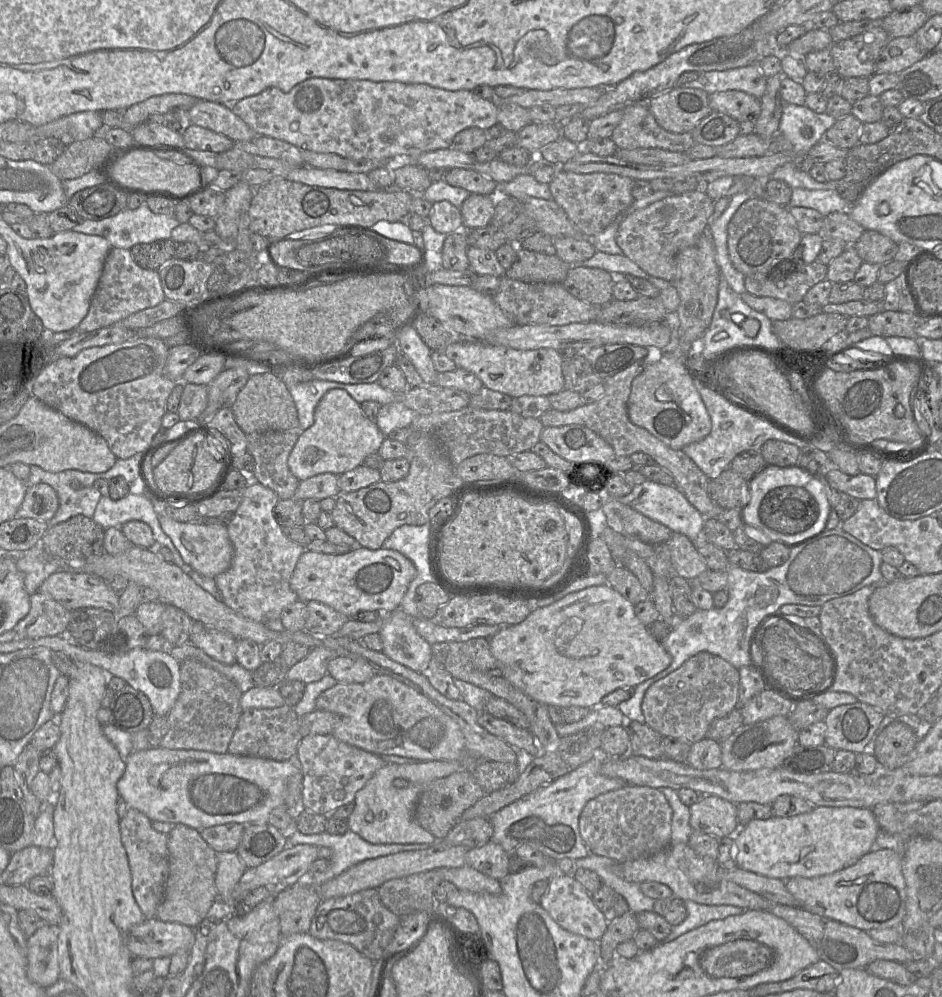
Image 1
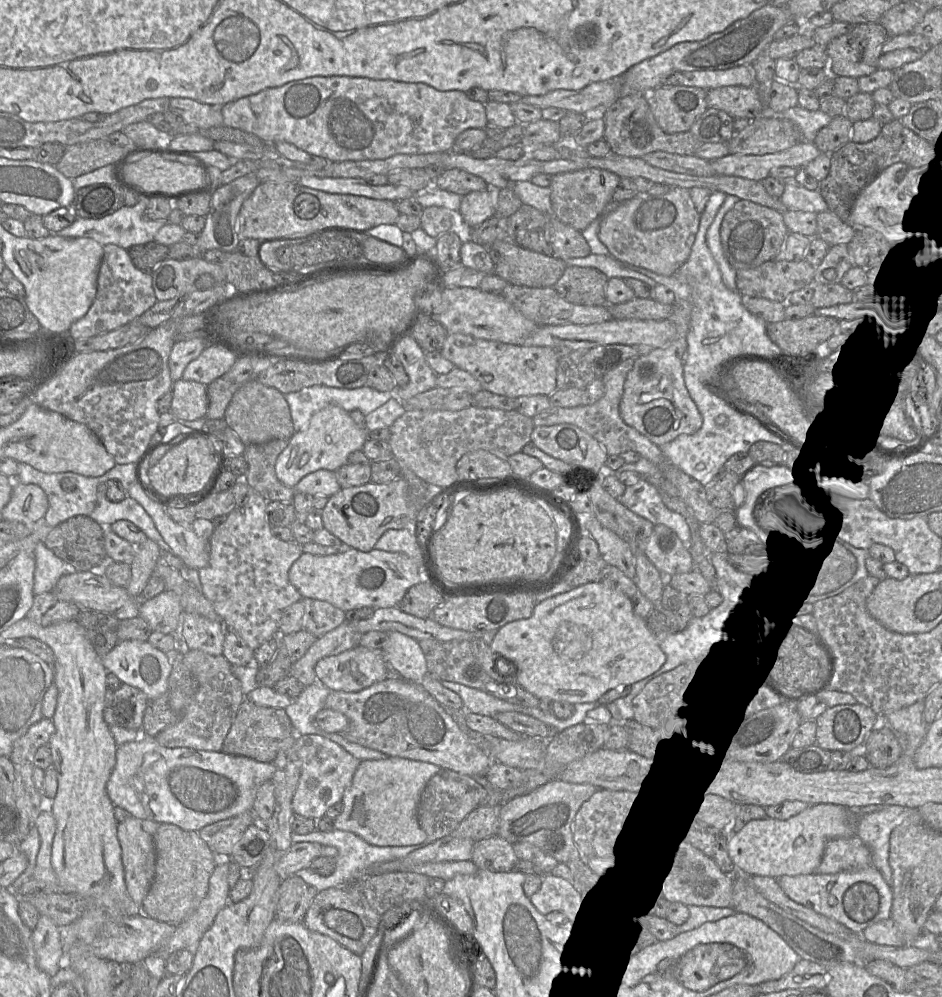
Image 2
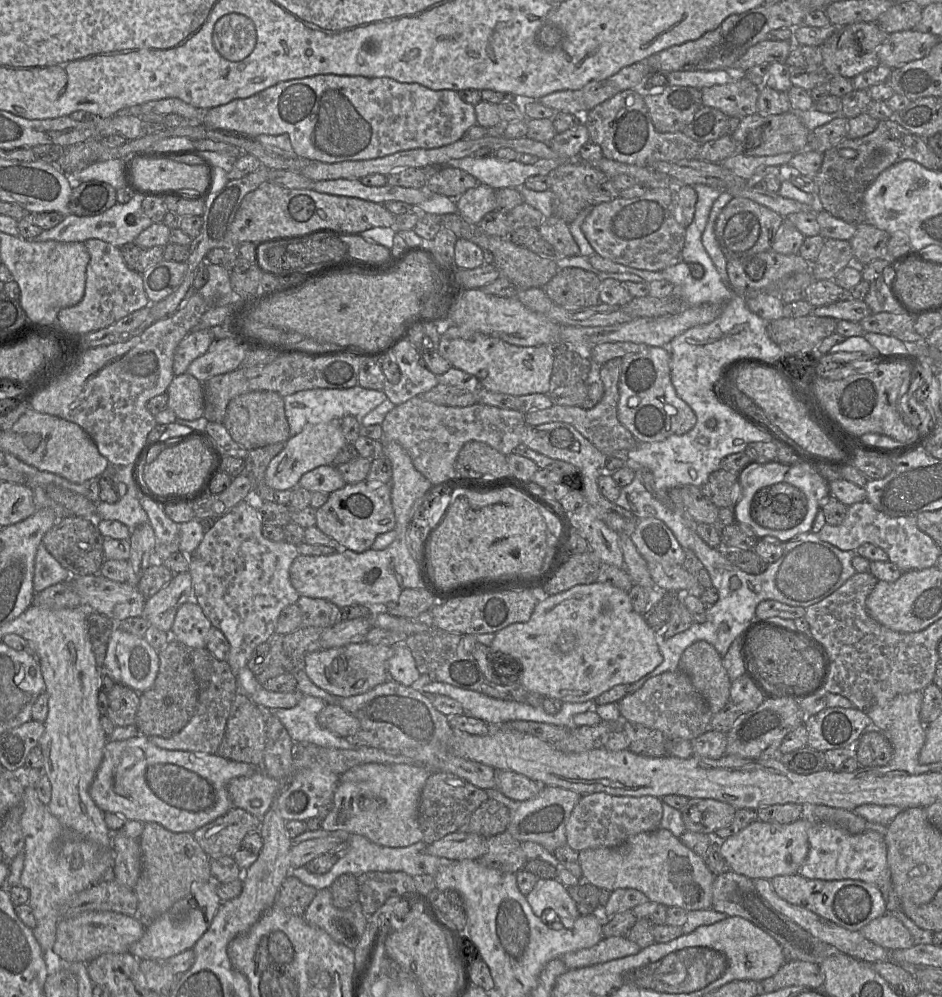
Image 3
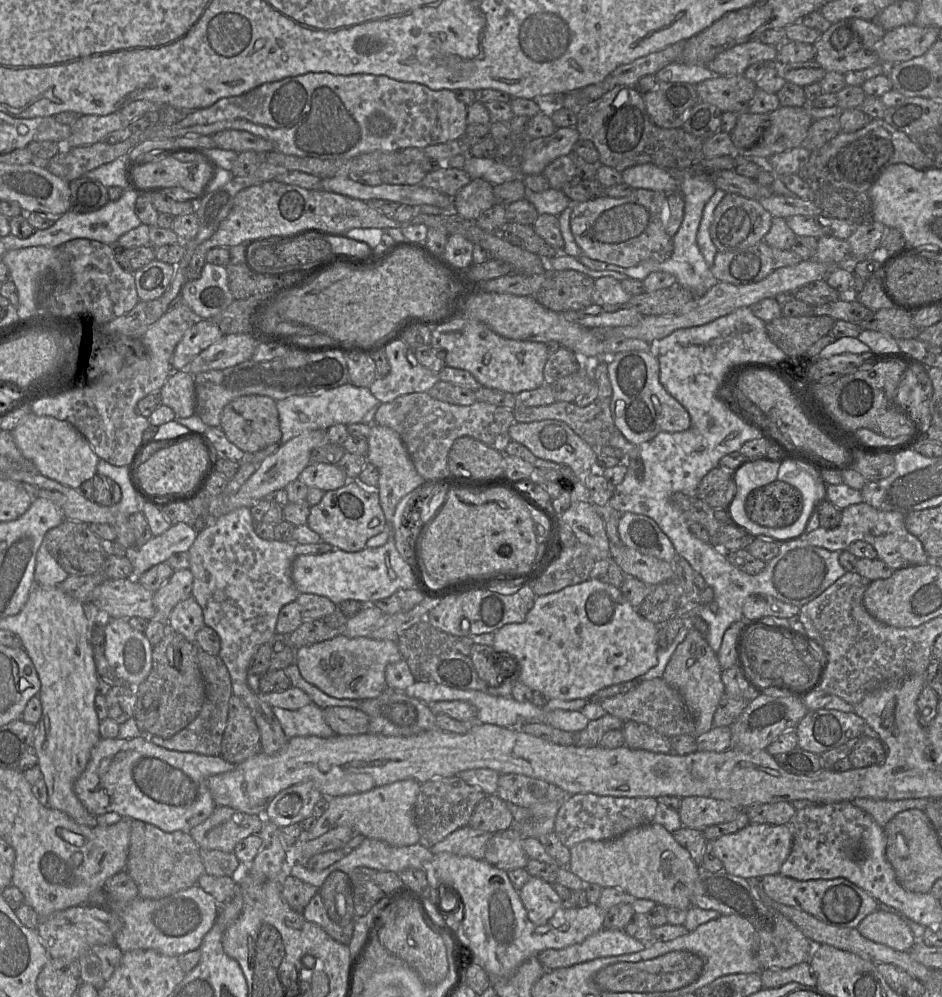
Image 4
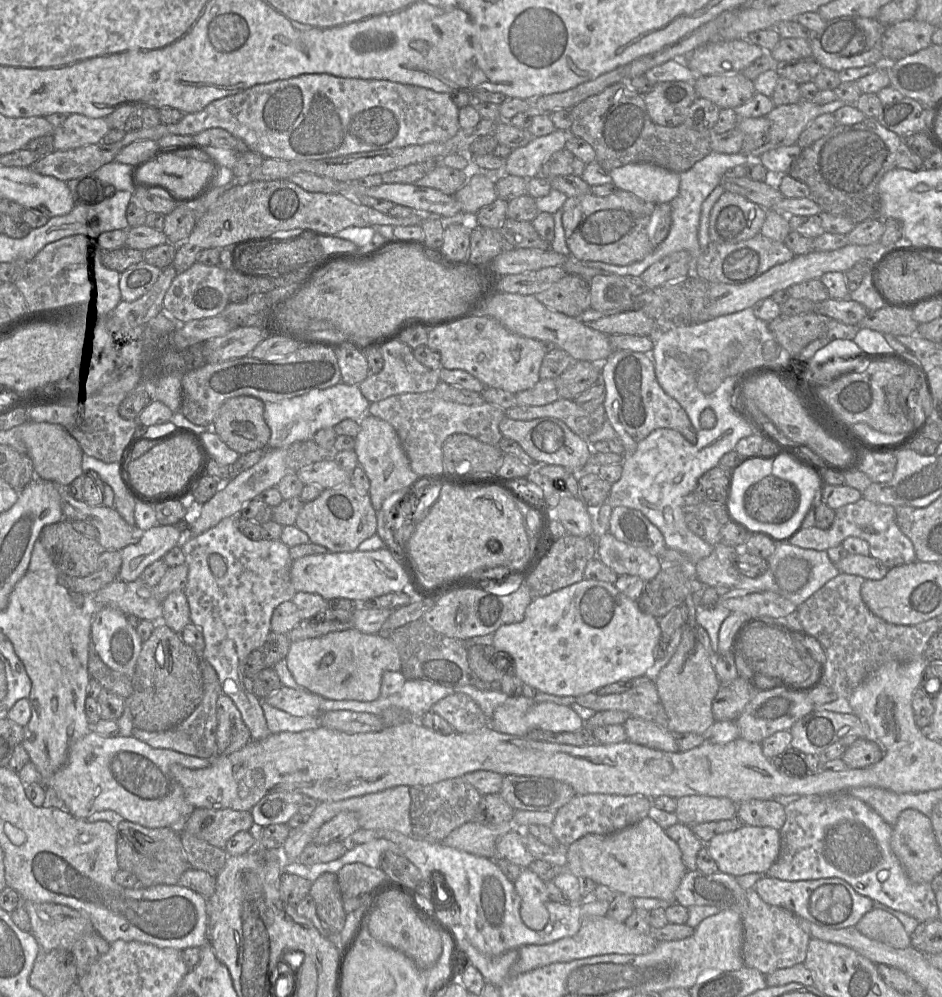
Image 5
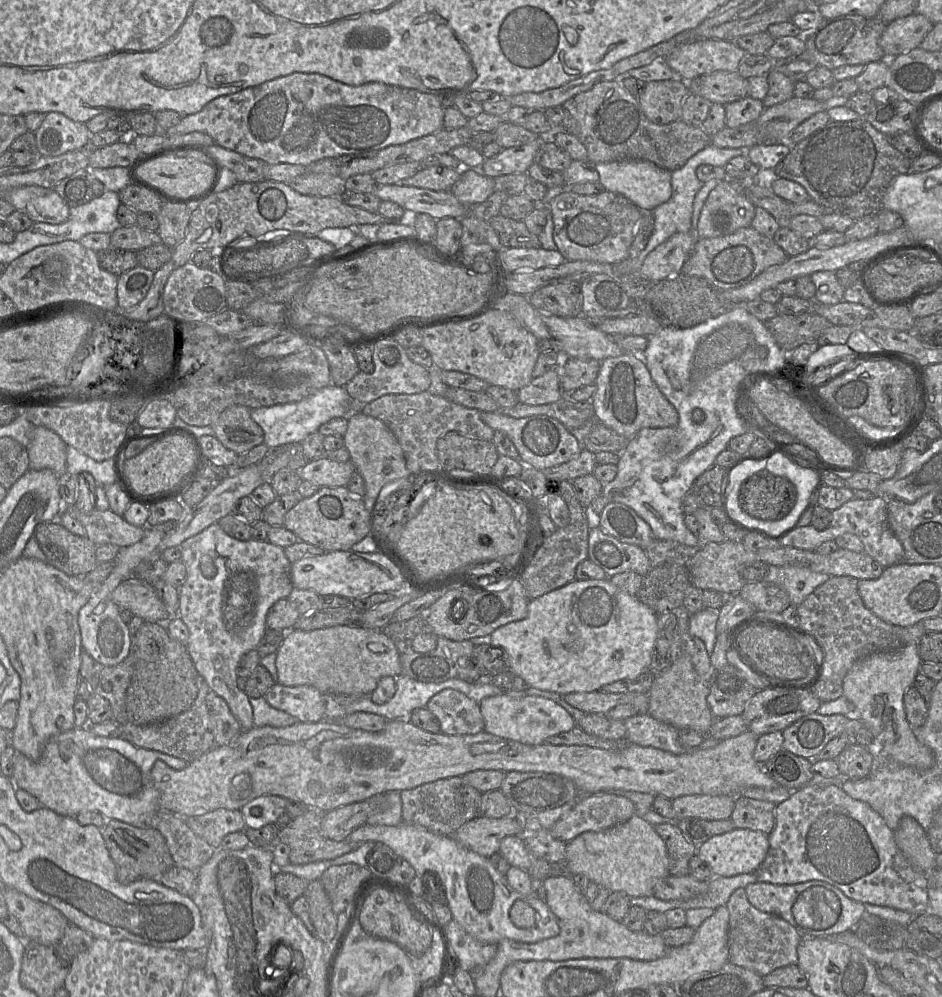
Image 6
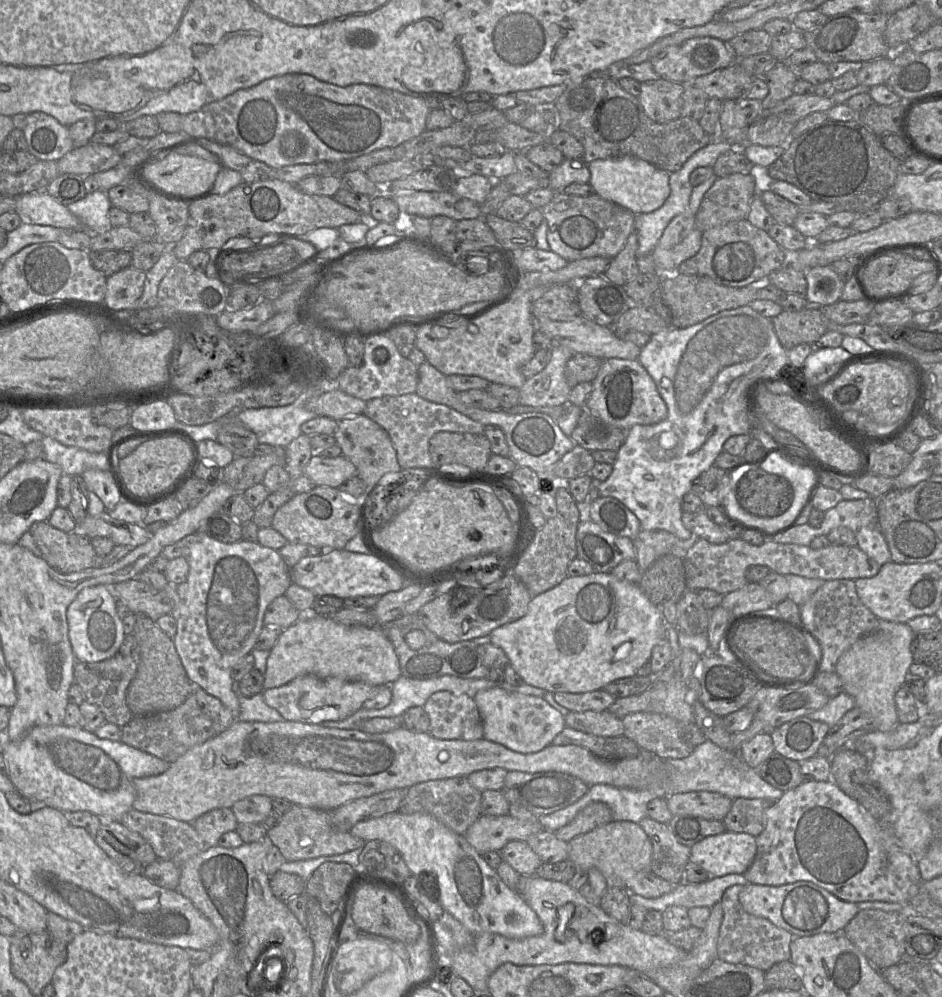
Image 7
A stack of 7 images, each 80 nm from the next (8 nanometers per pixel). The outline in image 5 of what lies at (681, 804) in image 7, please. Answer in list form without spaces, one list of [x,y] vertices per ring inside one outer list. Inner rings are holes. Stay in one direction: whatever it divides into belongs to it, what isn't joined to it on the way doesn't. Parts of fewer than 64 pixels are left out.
[[[684,796],[676,804],[678,823],[686,826],[730,820],[737,815],[737,804],[725,797]]]

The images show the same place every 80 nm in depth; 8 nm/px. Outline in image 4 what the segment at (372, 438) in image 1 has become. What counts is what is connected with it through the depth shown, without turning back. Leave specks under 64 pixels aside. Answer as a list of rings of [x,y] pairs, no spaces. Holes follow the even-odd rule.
[[[316,429],[304,432],[282,444],[275,453],[265,458],[258,465],[255,472],[234,495],[225,499],[225,502],[222,504],[222,515],[240,507],[250,508],[267,494],[275,490],[284,489],[288,483],[298,479],[300,473],[310,464],[311,452],[328,443],[326,430]]]

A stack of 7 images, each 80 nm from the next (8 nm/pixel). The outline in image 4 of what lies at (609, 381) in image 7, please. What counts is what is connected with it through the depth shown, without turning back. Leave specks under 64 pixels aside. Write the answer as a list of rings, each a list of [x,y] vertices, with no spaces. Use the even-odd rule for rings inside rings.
[[[645,351],[619,352],[607,359],[608,377],[612,387],[610,404],[611,414],[616,428],[626,440],[632,443],[632,450],[626,456],[628,471],[633,471],[638,479],[642,479],[644,465],[638,452],[638,446],[651,440],[660,432],[681,432],[690,427],[690,415],[687,410],[674,399],[662,386],[659,380],[659,362],[655,355]]]

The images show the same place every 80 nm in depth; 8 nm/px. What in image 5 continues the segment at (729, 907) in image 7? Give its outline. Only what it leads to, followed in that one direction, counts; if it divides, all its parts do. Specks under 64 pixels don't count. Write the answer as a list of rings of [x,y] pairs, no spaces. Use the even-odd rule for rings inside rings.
[[[754,889],[746,890],[746,898],[746,910],[741,914],[744,966],[757,969],[766,975],[803,963],[811,937],[799,926],[800,917],[788,910],[765,903]]]

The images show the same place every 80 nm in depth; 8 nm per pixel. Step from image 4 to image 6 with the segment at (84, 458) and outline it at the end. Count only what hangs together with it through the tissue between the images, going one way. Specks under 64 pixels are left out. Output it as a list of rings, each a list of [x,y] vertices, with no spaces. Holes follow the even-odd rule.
[[[36,426],[32,430],[32,440],[26,447],[29,469],[49,469],[58,476],[67,475],[67,444],[49,428]]]

